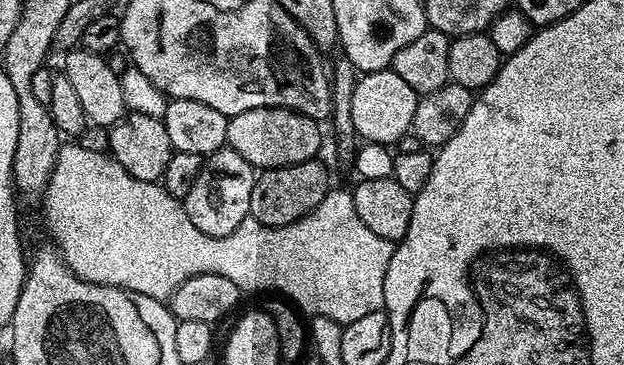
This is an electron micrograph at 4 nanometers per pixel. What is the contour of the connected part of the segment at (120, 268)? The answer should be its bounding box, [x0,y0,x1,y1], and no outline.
[47,144,394,324]

